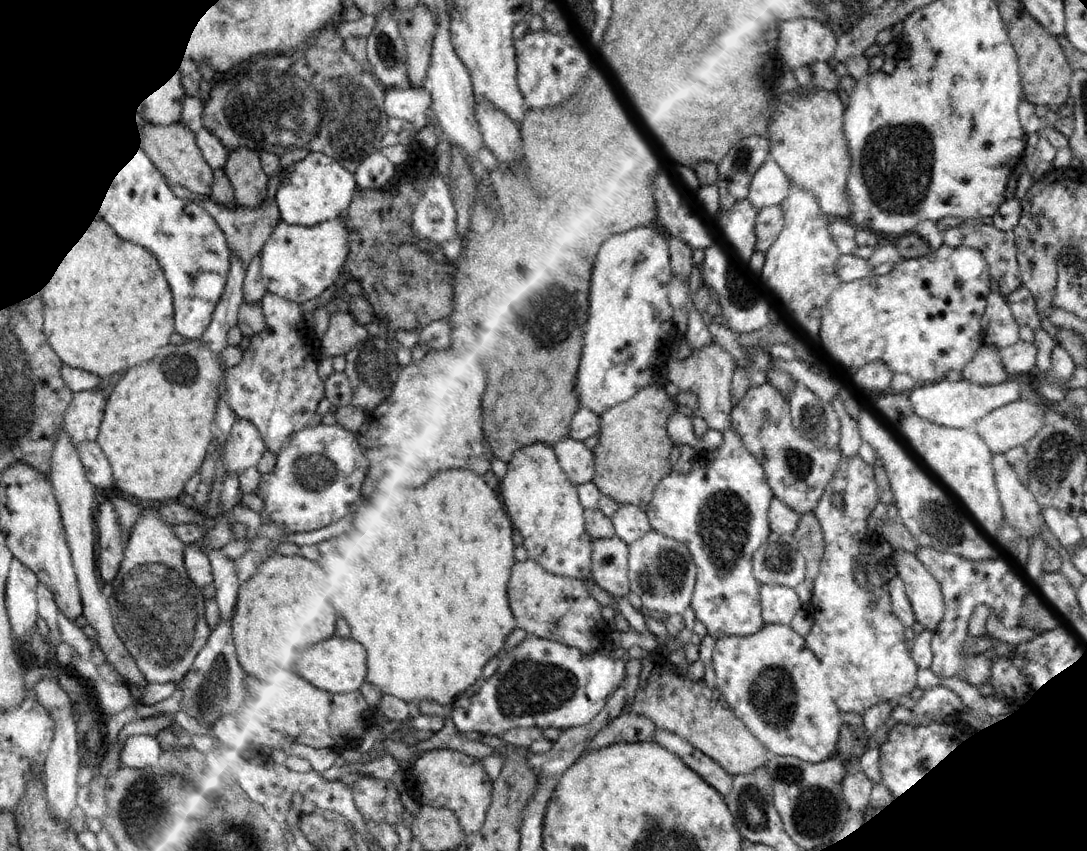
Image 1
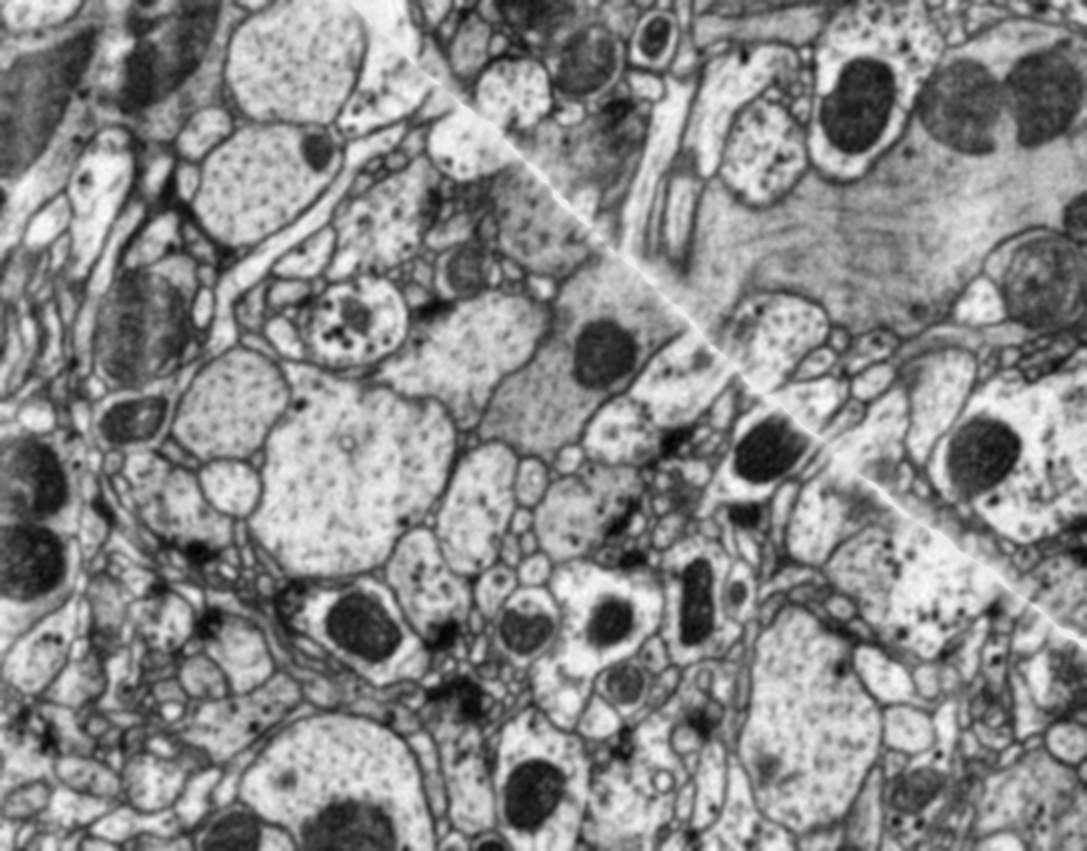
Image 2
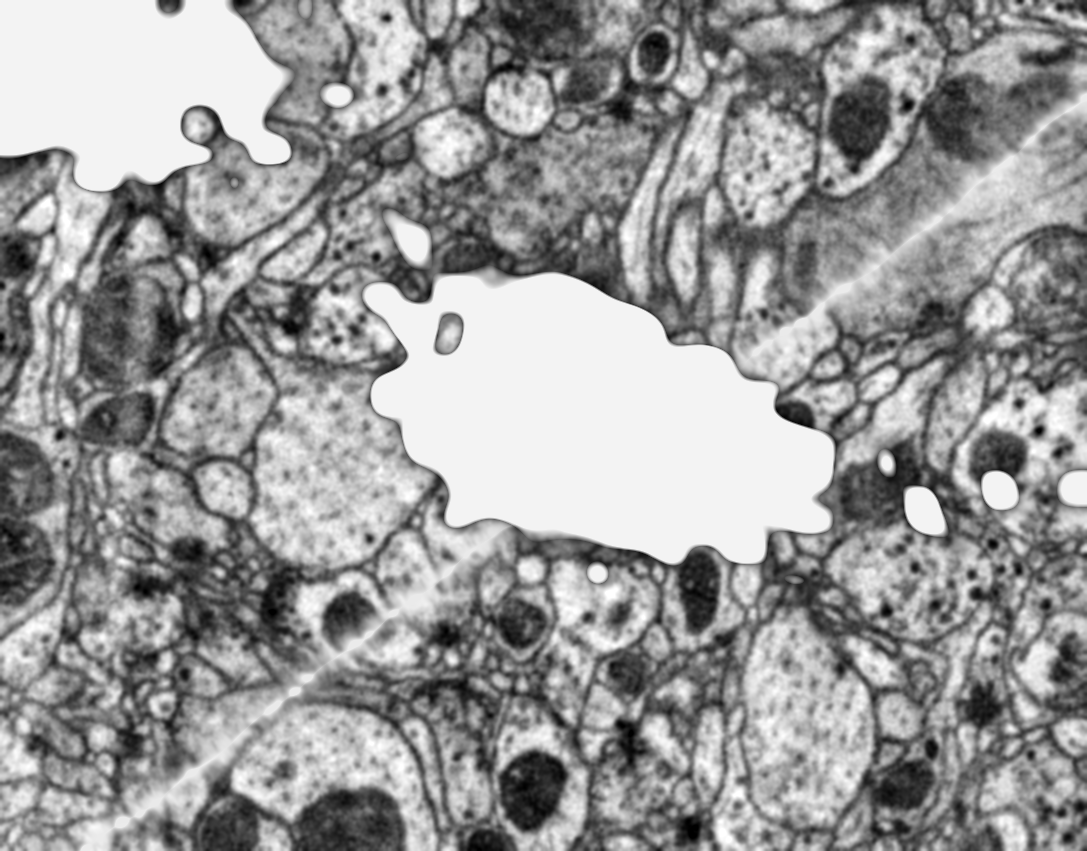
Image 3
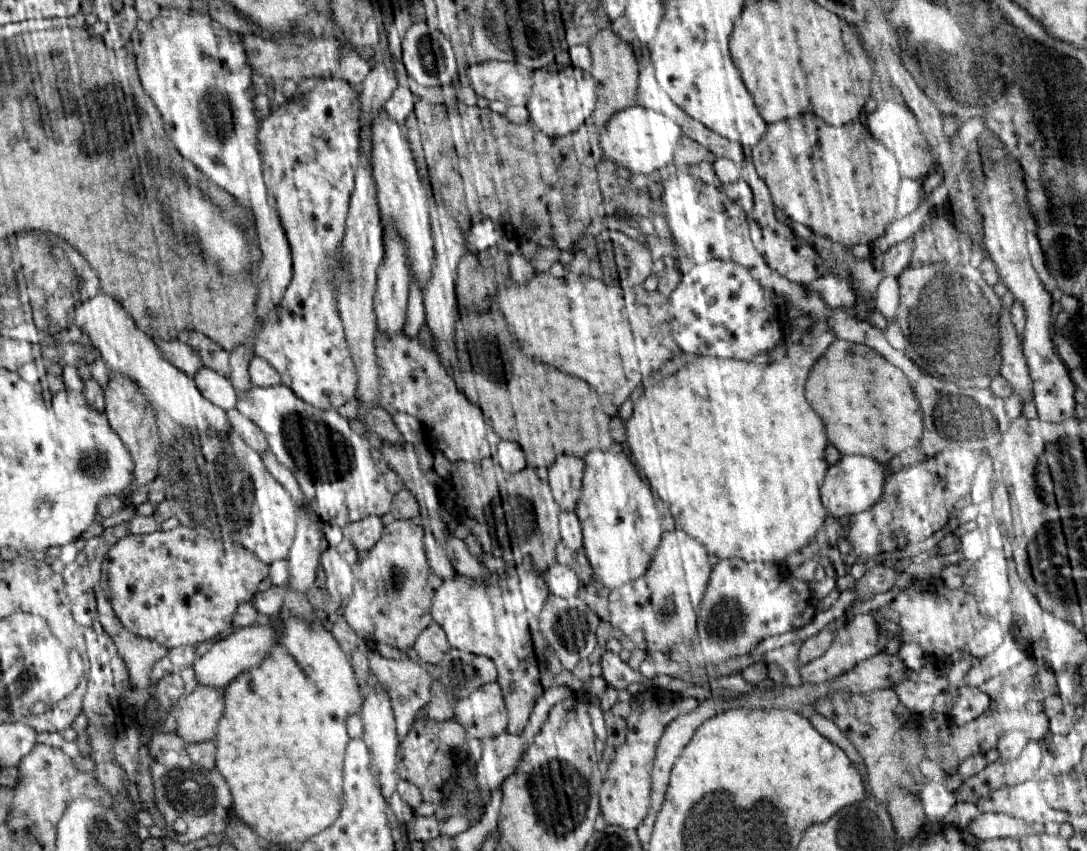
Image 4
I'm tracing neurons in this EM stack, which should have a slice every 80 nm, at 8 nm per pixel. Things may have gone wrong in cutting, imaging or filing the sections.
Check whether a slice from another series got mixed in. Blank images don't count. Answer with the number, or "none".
none

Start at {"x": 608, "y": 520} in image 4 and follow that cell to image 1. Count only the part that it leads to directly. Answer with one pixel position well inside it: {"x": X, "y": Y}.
{"x": 543, "y": 501}

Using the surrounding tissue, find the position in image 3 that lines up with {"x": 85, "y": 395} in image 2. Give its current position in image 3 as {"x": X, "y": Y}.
{"x": 74, "y": 394}

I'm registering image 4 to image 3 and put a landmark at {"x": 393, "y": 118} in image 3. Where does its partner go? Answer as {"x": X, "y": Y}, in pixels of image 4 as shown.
{"x": 688, "y": 114}

